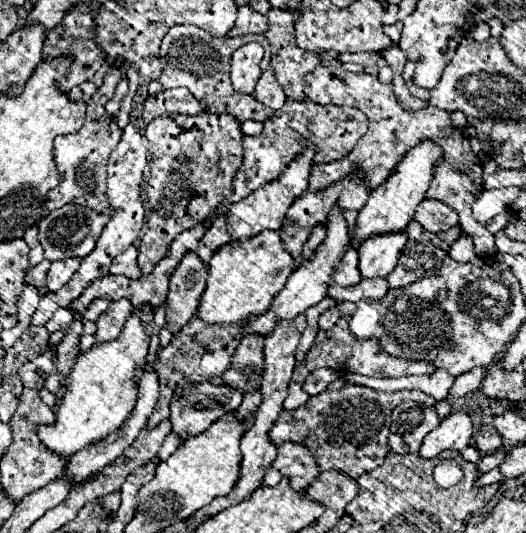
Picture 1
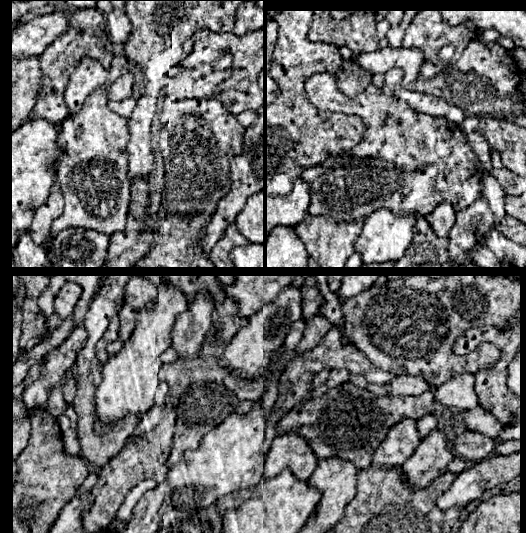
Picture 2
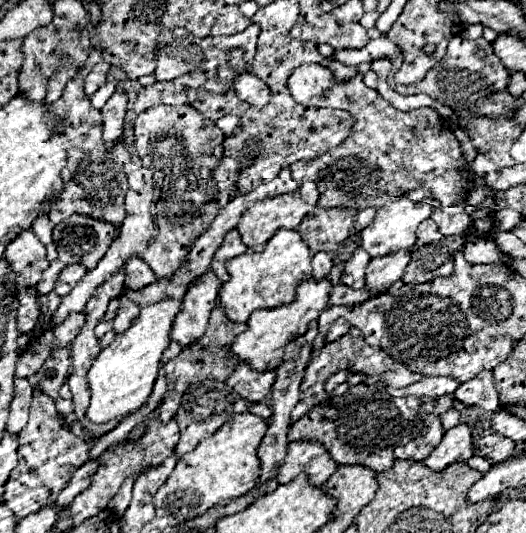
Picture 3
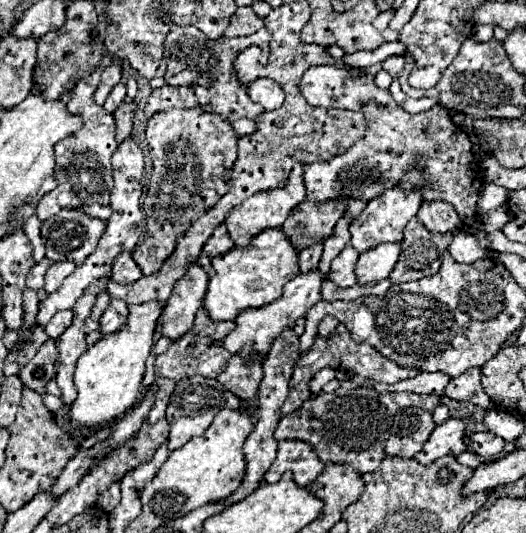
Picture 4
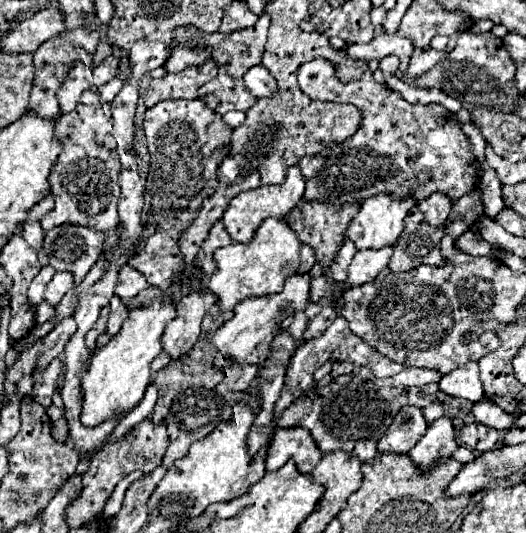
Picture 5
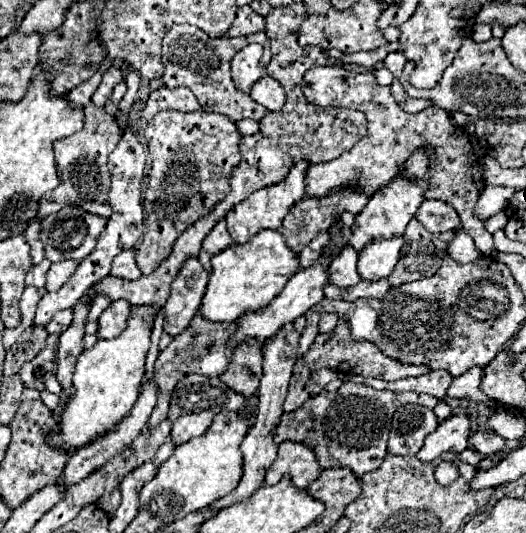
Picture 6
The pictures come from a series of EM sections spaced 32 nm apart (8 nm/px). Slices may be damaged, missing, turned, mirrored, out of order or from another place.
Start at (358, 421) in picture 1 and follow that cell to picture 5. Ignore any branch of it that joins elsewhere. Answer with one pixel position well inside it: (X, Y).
(351, 415)

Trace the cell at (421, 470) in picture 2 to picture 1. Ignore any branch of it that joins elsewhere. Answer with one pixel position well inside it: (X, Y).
(456, 433)

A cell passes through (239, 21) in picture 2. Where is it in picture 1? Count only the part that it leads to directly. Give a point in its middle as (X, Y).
(248, 22)

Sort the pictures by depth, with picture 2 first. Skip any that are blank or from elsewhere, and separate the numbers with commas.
2, 5, 3, 4, 6, 1

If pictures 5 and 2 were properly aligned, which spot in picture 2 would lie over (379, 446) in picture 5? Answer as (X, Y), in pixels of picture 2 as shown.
(375, 455)

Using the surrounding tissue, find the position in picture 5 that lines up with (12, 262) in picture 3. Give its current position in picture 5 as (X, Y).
(3, 268)

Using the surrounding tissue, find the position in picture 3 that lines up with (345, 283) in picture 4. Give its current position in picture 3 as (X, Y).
(357, 285)

